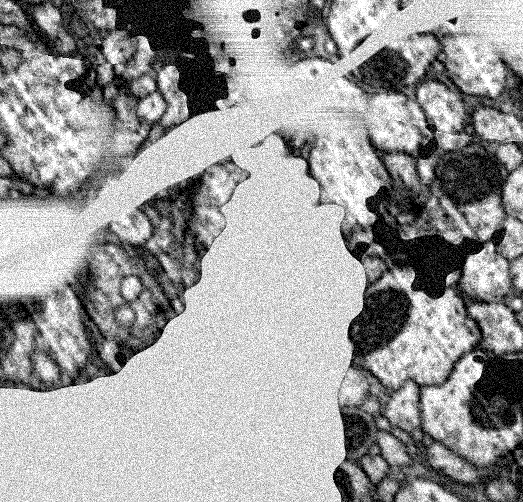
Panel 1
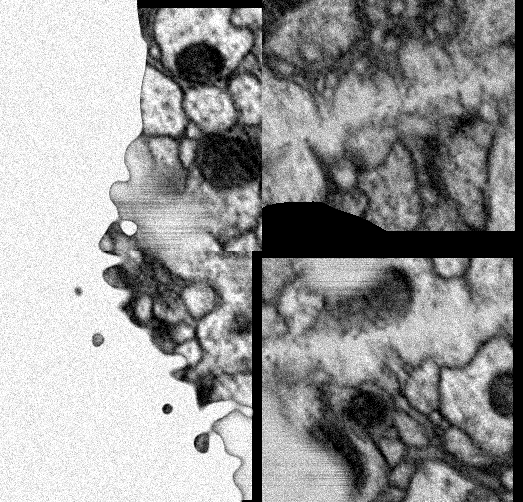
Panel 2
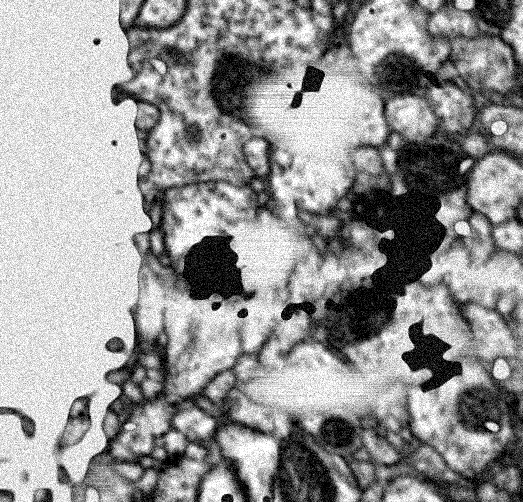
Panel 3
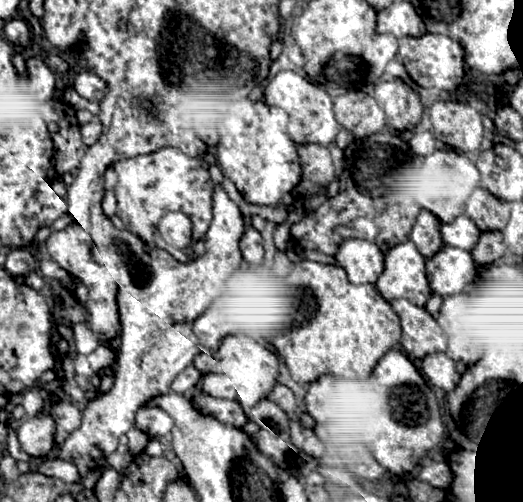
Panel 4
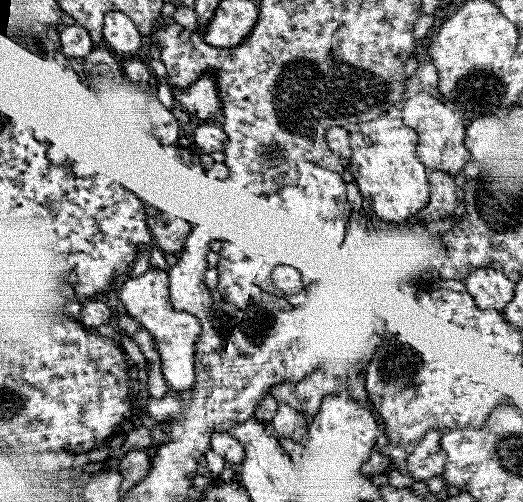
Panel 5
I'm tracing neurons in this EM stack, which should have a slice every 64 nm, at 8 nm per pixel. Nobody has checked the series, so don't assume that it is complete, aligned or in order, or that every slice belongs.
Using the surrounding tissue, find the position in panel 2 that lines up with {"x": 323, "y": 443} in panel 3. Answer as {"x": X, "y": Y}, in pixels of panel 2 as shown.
{"x": 352, "y": 420}

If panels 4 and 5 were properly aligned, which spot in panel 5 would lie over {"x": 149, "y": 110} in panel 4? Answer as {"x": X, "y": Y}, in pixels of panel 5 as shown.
{"x": 276, "y": 153}

